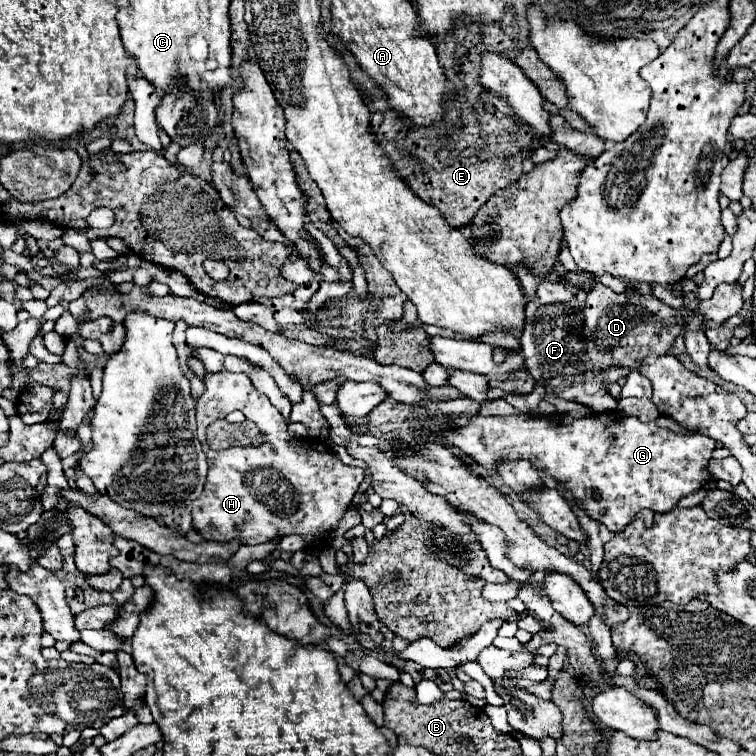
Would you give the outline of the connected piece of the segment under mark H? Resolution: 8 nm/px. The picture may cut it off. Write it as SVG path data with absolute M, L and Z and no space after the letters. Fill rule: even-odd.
M205 370L205 394L197 400L195 406L197 406L197 434L199 434L199 442L203 444L203 452L205 452L207 462L209 462L209 474L207 474L207 484L205 484L203 494L193 502L193 512L191 512L191 514L193 514L193 528L195 528L205 540L231 542L232 539L237 538L241 544L263 544L263 542L269 542L269 540L273 540L273 538L283 538L283 536L289 536L289 534L299 534L299 536L303 536L303 538L309 542L307 548L311 548L315 536L327 538L327 536L331 536L331 534L337 530L339 520L341 520L343 514L347 512L349 502L353 500L353 496L355 496L357 490L359 490L359 484L363 482L365 472L363 472L361 468L345 466L345 464L333 454L333 450L331 450L325 442L321 442L321 440L317 440L317 438L293 438L293 436L289 436L289 434L287 434L287 422L285 422L285 418L279 414L279 410L269 402L269 398L267 398L265 394L261 394L261 392L255 390L255 386L251 384L251 380L249 380L247 374L231 374L231 372L227 372L227 370L219 370L219 372L207 372L207 370ZM233 410L241 410L241 412L245 414L245 418L253 420L253 422L259 426L259 430L261 430L263 436L267 438L267 442L265 442L263 446L255 446L255 448L229 448L229 450L221 450L221 452L215 452L215 450L211 450L211 448L207 446L207 432L205 432L207 426L213 424L213 422L218 419L225 418L227 414L231 414Z

